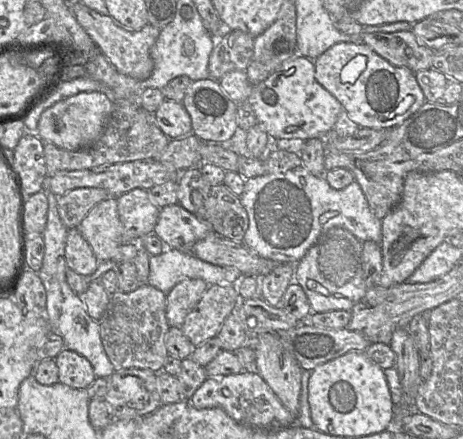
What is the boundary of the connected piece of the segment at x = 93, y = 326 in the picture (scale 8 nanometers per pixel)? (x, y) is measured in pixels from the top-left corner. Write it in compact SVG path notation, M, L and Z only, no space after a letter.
M45 190L45 195L48 200L48 213L46 226L42 233L44 257L38 276L46 291L46 318L51 332L57 333L63 338L65 348L85 357L91 363L96 377L109 378L115 370L102 344L99 321L89 316L82 296L75 294L66 280L65 243L68 229L58 213L58 196L49 190Z

